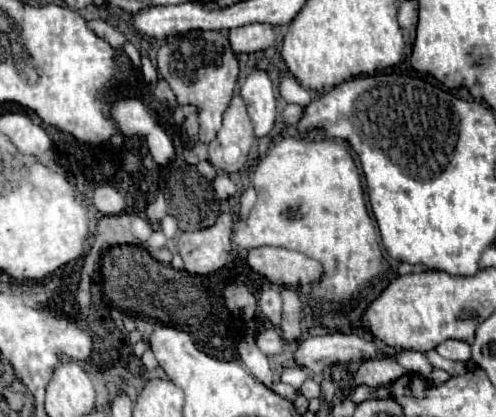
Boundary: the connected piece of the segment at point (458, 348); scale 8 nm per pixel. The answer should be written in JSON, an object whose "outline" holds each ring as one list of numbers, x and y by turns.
{"outline":[[445,340,435,348,443,358,467,362,471,358,471,346,463,340]]}

